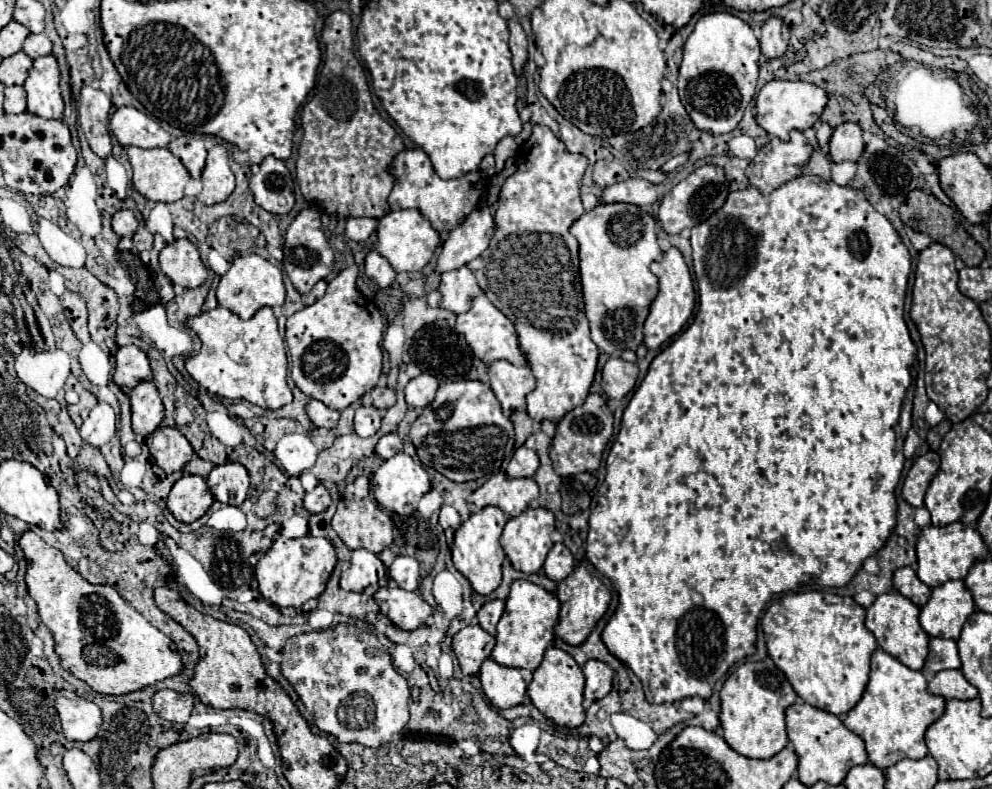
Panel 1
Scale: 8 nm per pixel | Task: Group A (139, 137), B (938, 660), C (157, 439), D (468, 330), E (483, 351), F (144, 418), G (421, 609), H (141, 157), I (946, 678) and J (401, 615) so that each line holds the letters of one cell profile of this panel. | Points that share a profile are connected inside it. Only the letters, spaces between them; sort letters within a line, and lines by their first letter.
A
B
C
D E
F
G J
H
I

